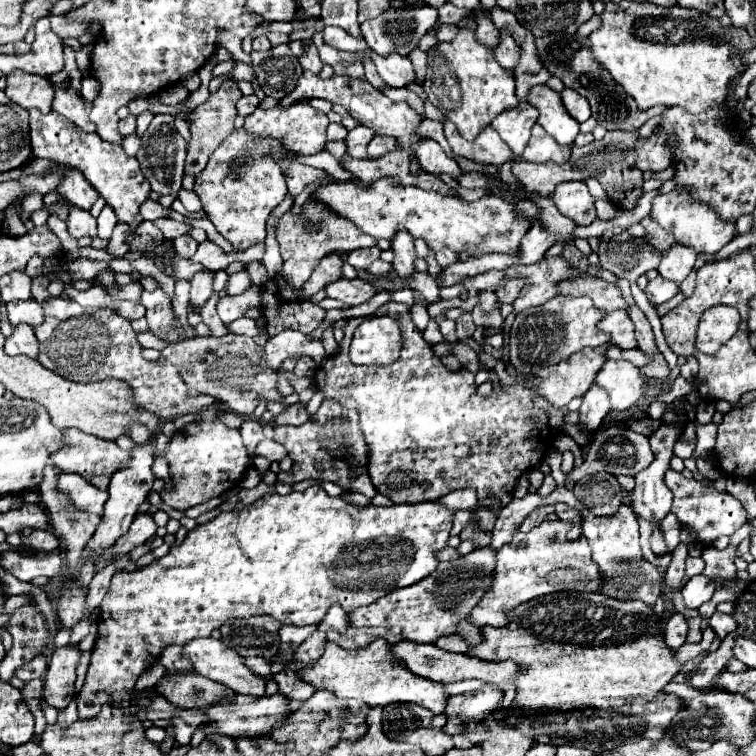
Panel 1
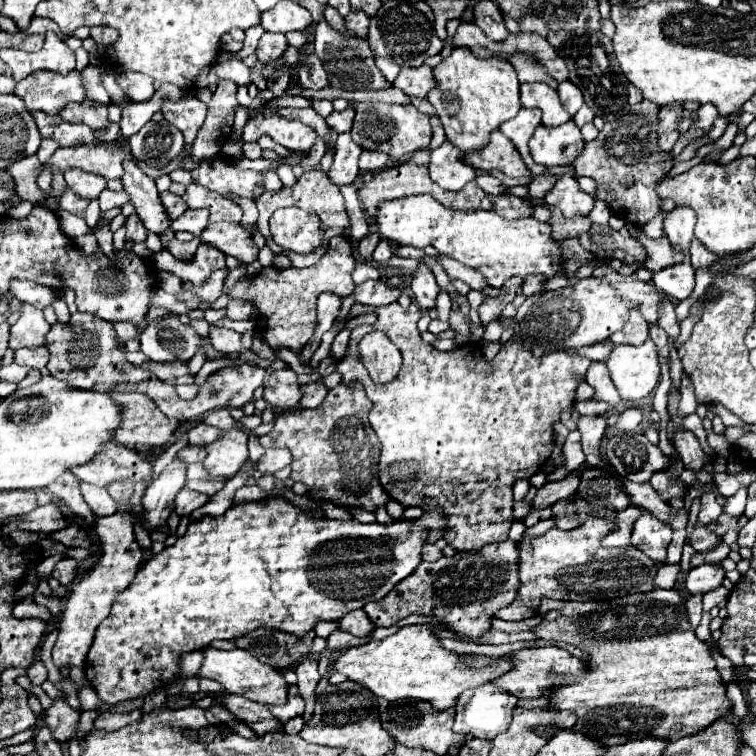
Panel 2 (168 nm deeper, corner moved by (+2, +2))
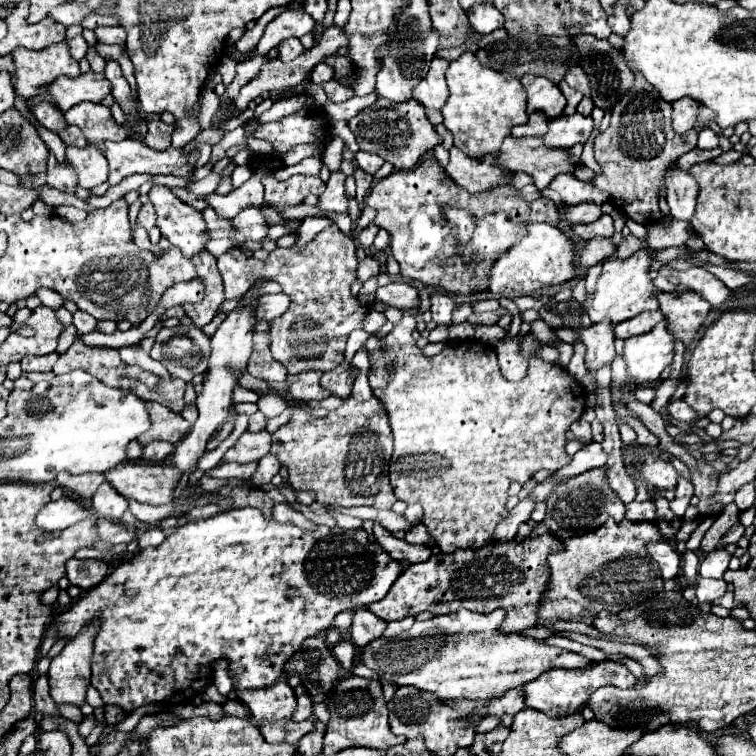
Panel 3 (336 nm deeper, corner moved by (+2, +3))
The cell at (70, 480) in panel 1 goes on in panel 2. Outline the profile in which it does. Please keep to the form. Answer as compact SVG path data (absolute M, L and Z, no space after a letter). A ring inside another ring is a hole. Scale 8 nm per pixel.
M82 483L80 489L82 489L82 495L84 495L86 503L90 505L90 509L94 511L96 517L114 515L114 513L118 511L116 501L108 495L106 489L100 489L100 487L96 487L96 485L88 485L88 483Z

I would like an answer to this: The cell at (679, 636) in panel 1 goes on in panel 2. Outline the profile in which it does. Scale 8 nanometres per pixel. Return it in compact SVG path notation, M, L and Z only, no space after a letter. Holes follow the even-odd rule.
M692 595L692 597L686 601L686 609L688 609L690 623L692 623L694 629L696 629L698 623L700 623L700 615L702 615L702 597L704 597L704 595Z

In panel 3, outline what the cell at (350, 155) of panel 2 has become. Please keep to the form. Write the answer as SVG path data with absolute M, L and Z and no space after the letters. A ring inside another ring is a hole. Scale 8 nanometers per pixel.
M336 170L330 174L330 180L326 184L324 194L320 196L320 210L332 210L332 212L346 212L348 200L346 200L346 190L344 190L344 180L346 176Z

